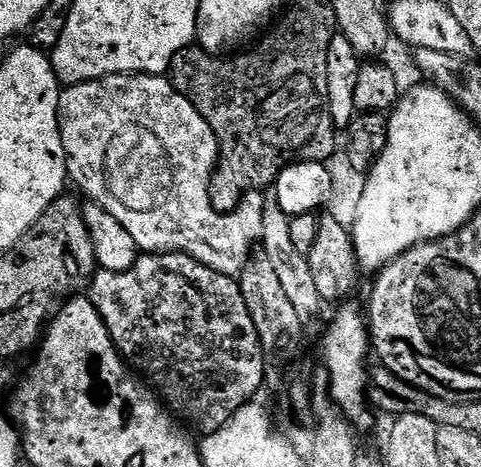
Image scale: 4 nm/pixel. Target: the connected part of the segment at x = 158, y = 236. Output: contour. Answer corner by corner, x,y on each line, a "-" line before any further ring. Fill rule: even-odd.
259,193
245,194
239,206
230,214
217,214
213,206
206,205
206,216
202,220
190,218
184,210
180,210
172,200
168,200
168,208
156,208
152,214
126,214
126,232
134,236
137,247
141,251
180,252
185,248
202,264
214,268
223,274
240,275
248,263
252,245
261,241
264,202

